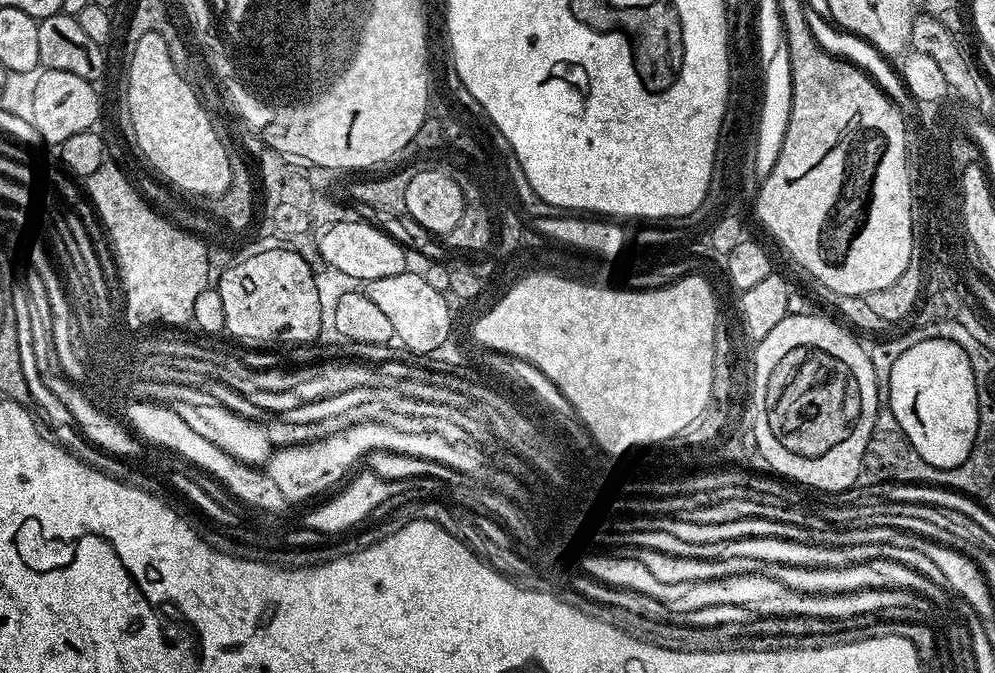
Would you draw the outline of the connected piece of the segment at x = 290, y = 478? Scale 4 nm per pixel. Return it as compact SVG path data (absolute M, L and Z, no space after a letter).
M360 424L349 425L340 431L327 435L330 436L328 438L316 438L305 444L279 447L269 455L264 470L281 489L287 503L308 500L336 483L339 485L349 475L348 470L366 458L364 453L360 452L360 440L356 440Z

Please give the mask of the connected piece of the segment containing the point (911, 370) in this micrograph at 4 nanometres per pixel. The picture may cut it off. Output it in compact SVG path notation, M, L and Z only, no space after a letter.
M938 337L910 346L893 364L889 390L886 406L893 412L898 428L904 432L914 449L921 456L928 456L926 462L930 466L956 464L956 460L966 460L978 434L978 390L972 363L961 344Z

